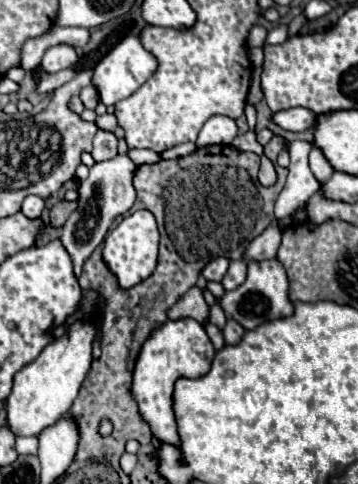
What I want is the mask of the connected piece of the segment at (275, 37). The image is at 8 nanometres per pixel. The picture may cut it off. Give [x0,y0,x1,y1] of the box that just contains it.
[267,24,287,44]

